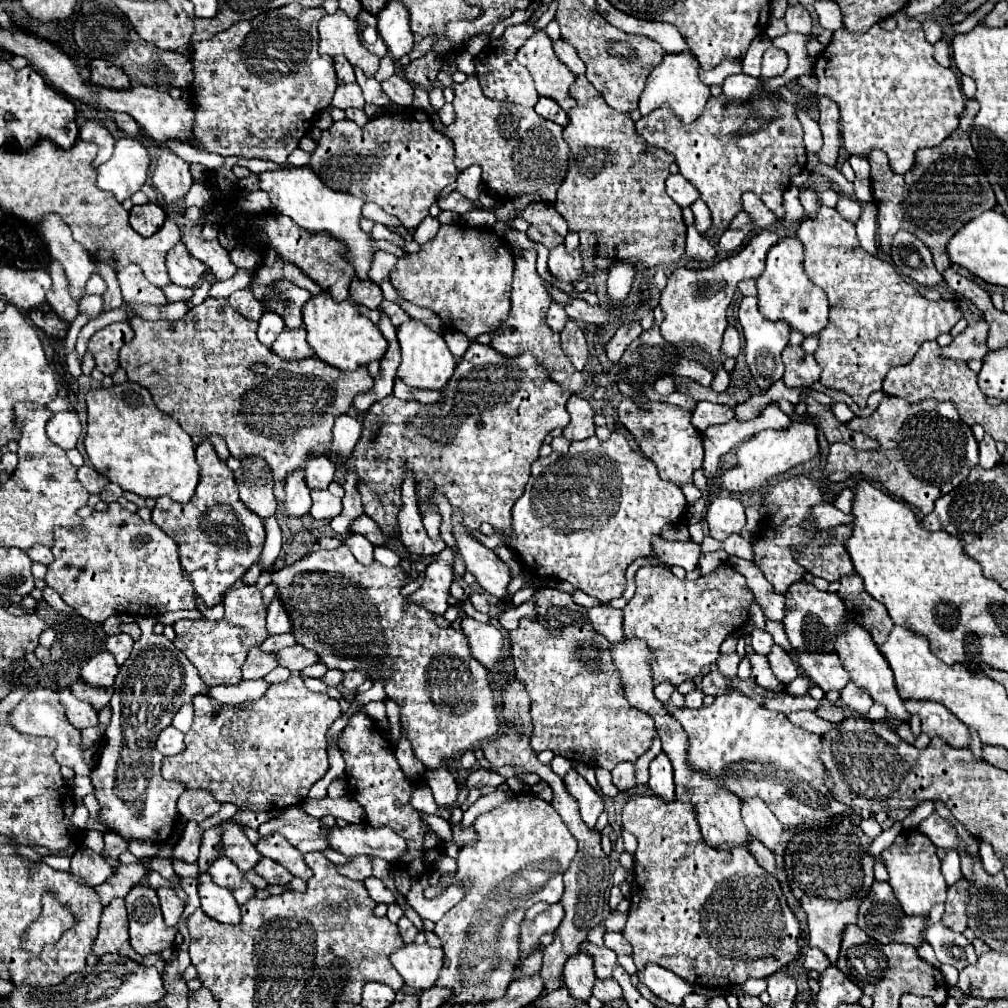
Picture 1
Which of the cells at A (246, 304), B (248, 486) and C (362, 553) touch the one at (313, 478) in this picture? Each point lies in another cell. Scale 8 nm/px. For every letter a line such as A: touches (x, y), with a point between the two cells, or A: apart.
A: apart
B: apart
C: apart

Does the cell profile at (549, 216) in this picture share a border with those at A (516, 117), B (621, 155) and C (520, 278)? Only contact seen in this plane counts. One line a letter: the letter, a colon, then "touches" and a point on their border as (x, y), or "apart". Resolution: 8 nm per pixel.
A: touches (545, 203)
B: touches (562, 217)
C: apart

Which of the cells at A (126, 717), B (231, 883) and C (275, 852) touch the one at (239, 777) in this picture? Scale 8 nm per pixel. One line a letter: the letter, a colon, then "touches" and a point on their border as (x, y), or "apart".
A: touches (171, 779)
B: apart
C: apart

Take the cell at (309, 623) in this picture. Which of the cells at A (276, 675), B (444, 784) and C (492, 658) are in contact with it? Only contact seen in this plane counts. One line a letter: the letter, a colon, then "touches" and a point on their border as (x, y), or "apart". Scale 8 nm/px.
A: apart
B: touches (436, 769)
C: touches (472, 655)

